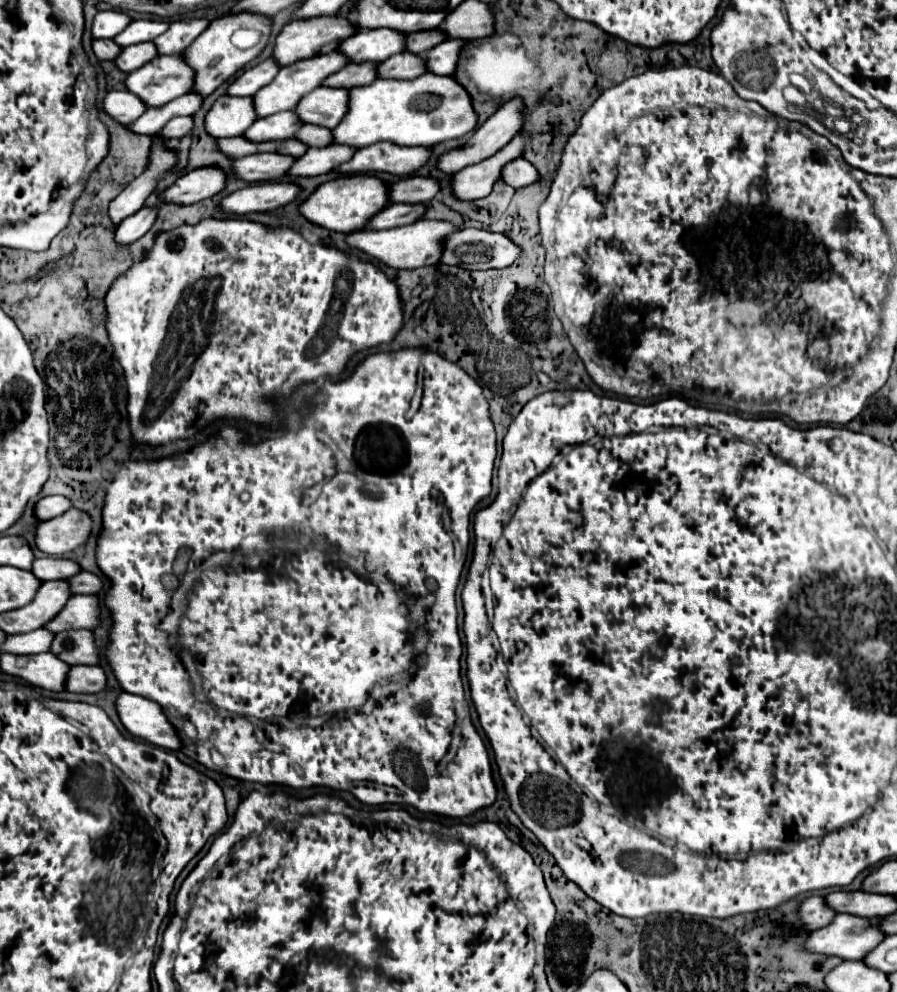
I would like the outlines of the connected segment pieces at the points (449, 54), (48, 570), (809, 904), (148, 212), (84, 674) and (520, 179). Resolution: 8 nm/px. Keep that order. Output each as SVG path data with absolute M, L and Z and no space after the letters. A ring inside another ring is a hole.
M446 39L444 43L436 45L432 51L428 51L428 71L440 75L454 75L464 45L466 41L462 39Z
M44 557L44 559L36 559L32 573L36 577L40 577L42 581L50 581L50 579L68 579L74 577L76 573L80 573L82 567L72 561L72 559L62 559L62 557Z
M808 897L800 905L798 913L800 913L802 923L810 931L822 929L824 925L828 925L828 921L832 921L832 917L836 917L836 913L832 913L832 909L828 909L828 905L824 905L824 897Z
M142 207L138 209L132 217L126 217L118 229L116 229L116 241L120 245L130 245L134 243L138 237L142 237L156 221L156 215L158 215L158 209L156 207Z
M76 665L70 667L66 689L72 693L100 693L106 687L106 675L102 667Z
M516 159L516 161L510 161L502 169L502 179L508 181L508 185L512 185L514 189L520 189L520 187L528 187L528 185L536 183L540 179L540 175L536 173L536 167L530 161Z

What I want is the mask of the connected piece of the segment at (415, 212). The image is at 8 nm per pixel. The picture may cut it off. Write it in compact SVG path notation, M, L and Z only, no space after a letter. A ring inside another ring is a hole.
M424 203L388 205L376 217L372 217L372 221L366 225L366 229L392 229L392 227L408 225L408 223L414 223L414 221L422 219L424 213L426 213L426 205Z

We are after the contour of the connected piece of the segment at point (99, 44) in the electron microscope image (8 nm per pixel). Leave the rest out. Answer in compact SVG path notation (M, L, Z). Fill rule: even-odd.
M96 39L92 47L94 47L94 53L98 55L98 59L116 59L122 51L122 47L116 45L112 39Z

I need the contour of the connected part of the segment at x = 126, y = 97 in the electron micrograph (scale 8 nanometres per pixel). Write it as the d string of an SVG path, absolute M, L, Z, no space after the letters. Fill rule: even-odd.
M110 91L104 99L104 109L116 121L120 121L124 125L130 125L130 121L136 121L136 117L140 117L148 107L134 93Z

